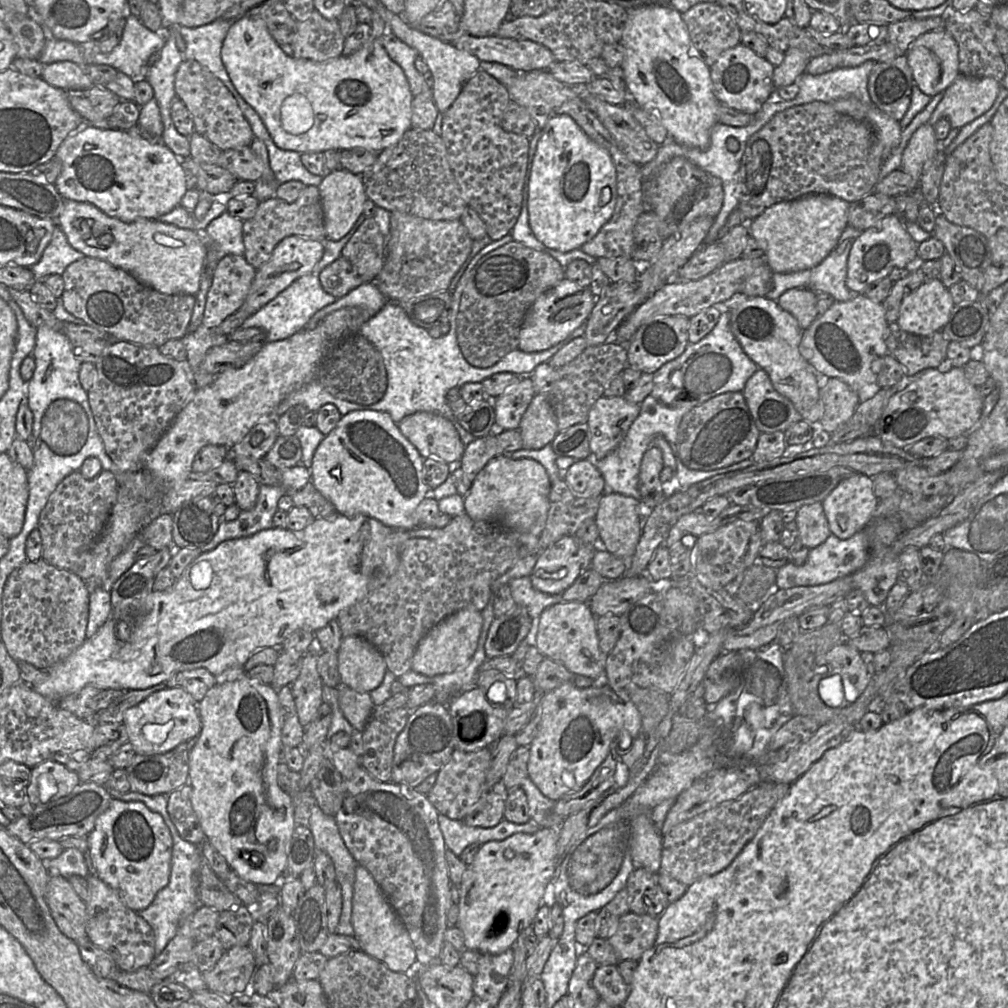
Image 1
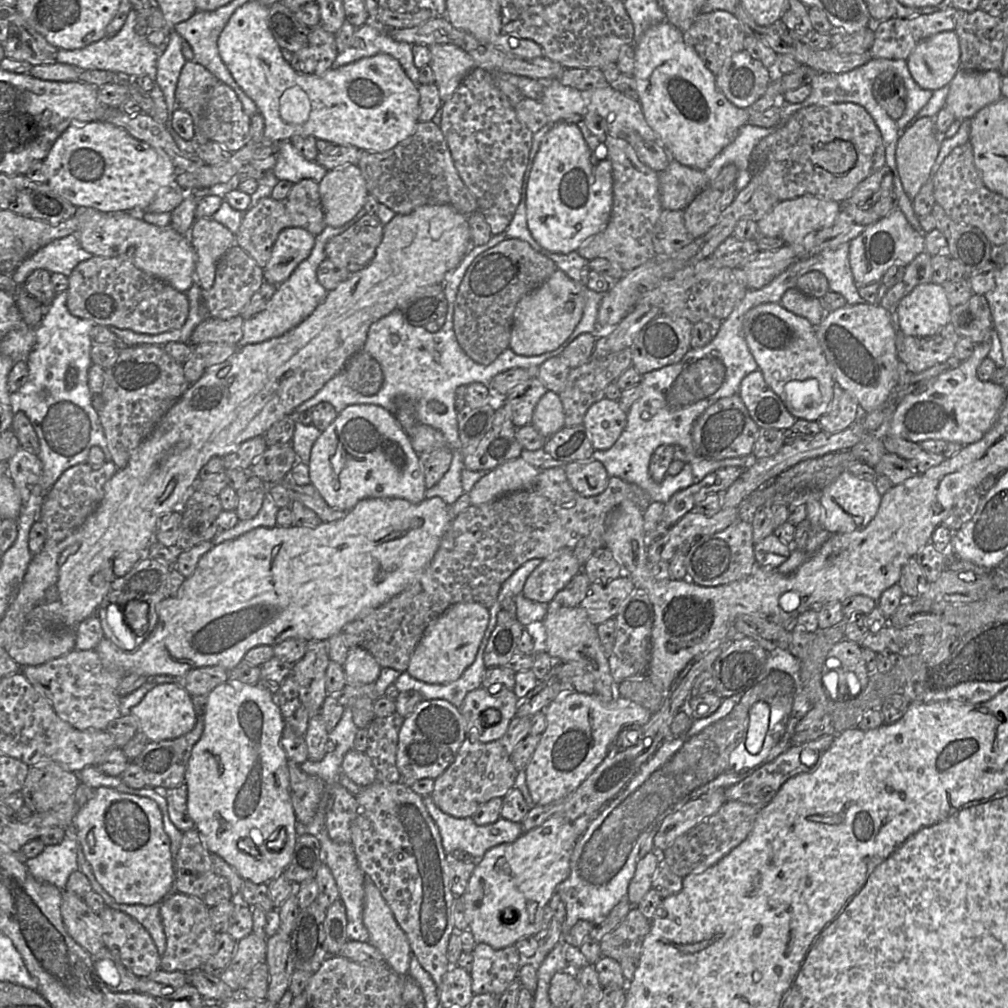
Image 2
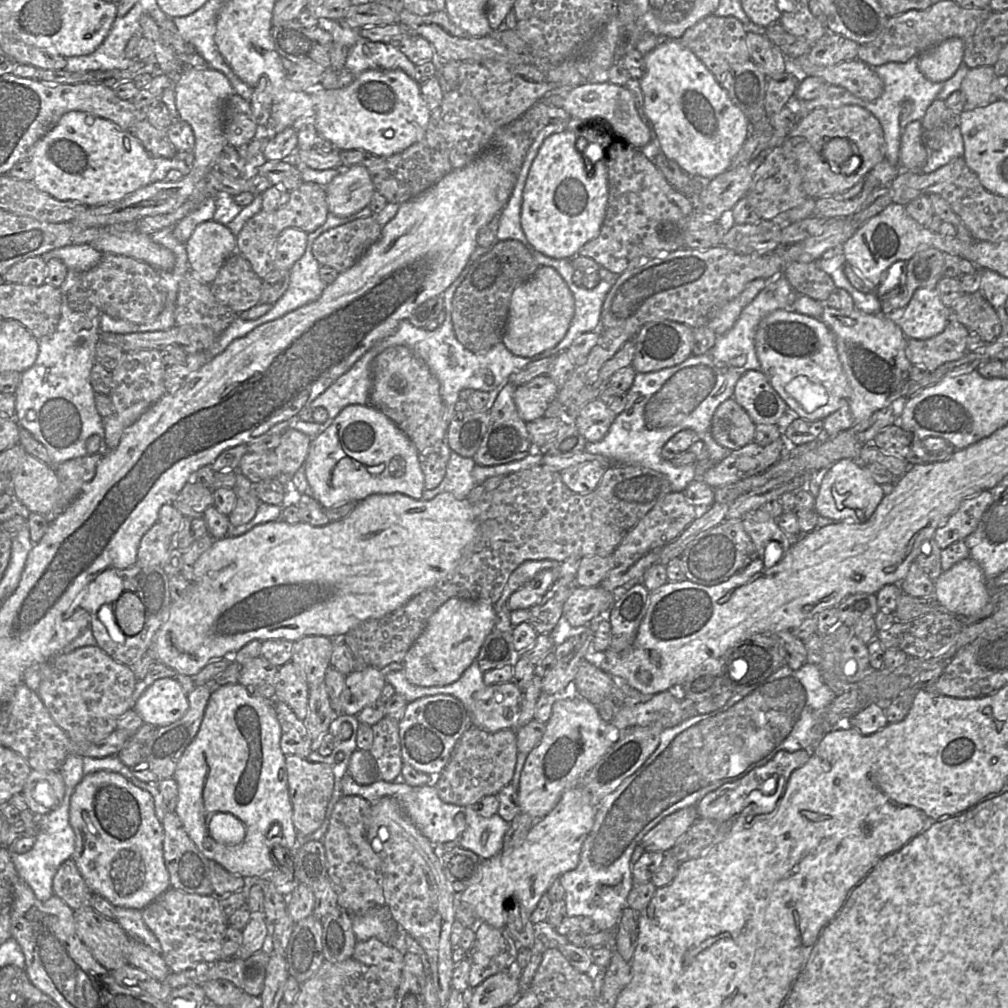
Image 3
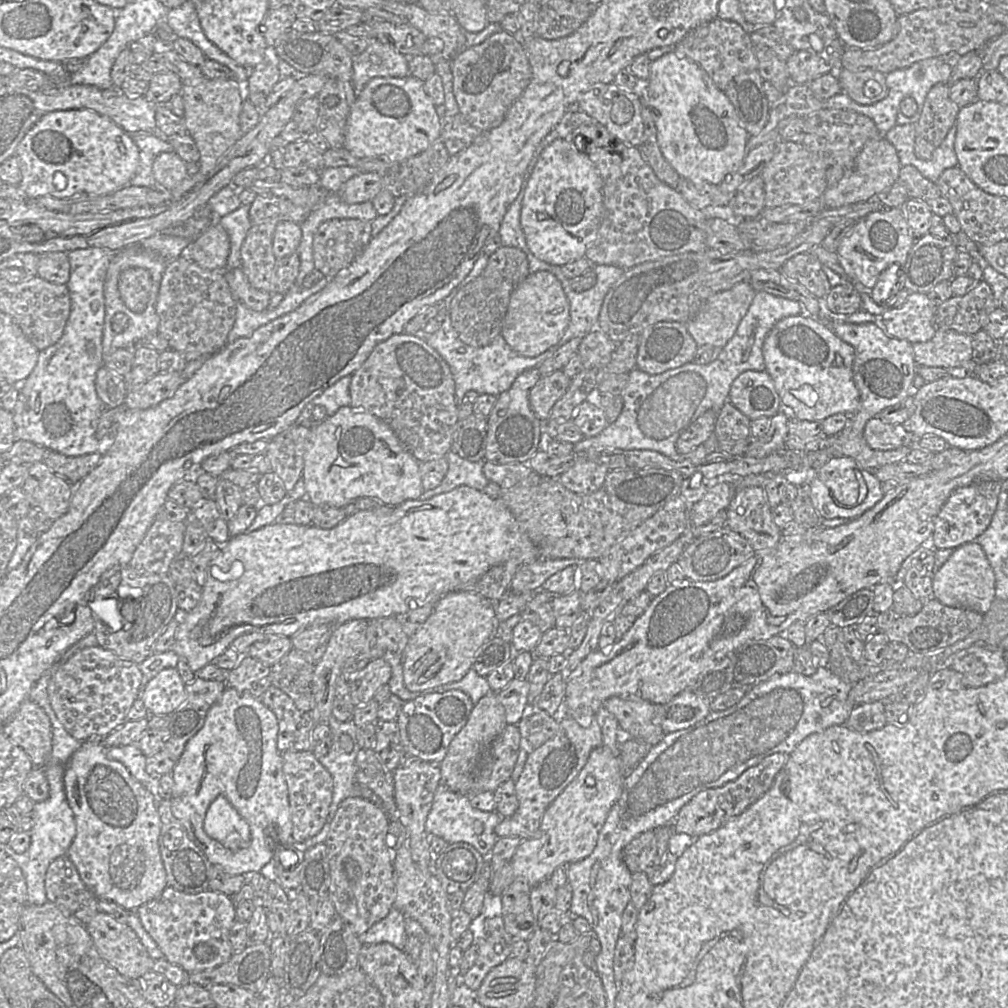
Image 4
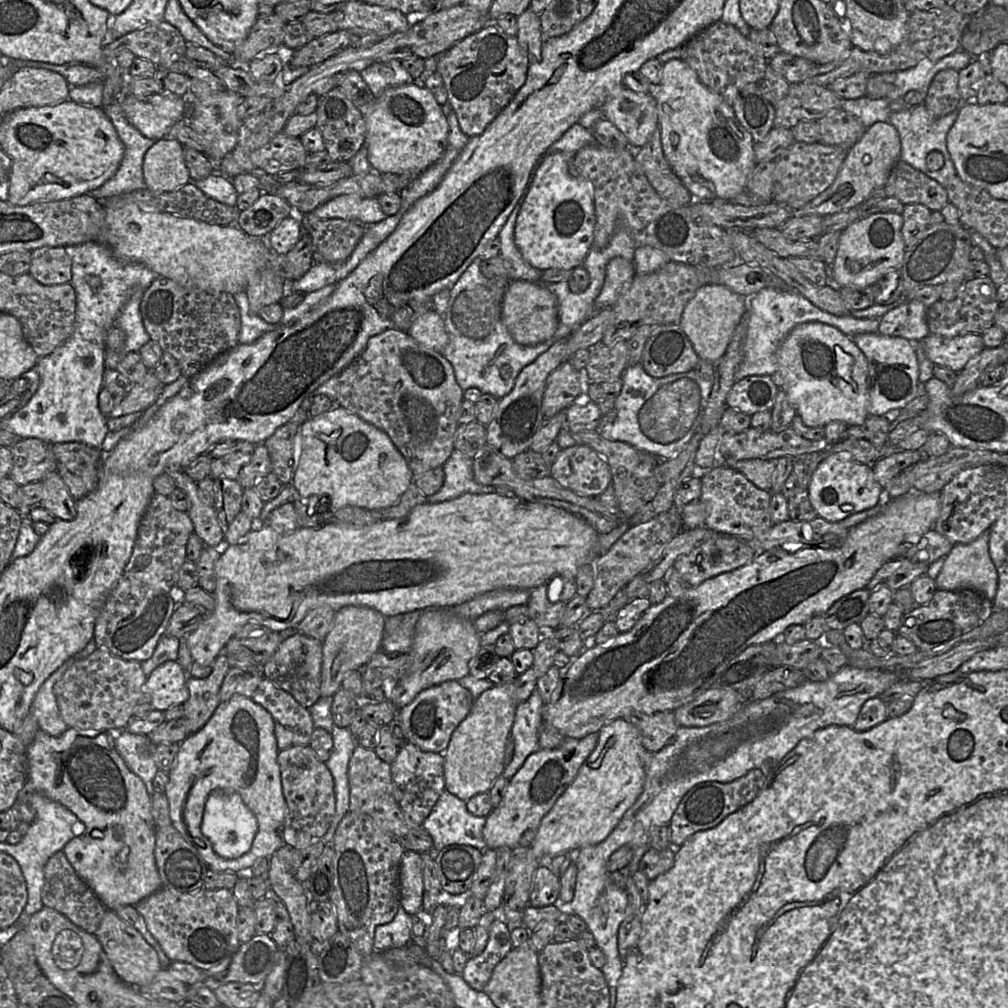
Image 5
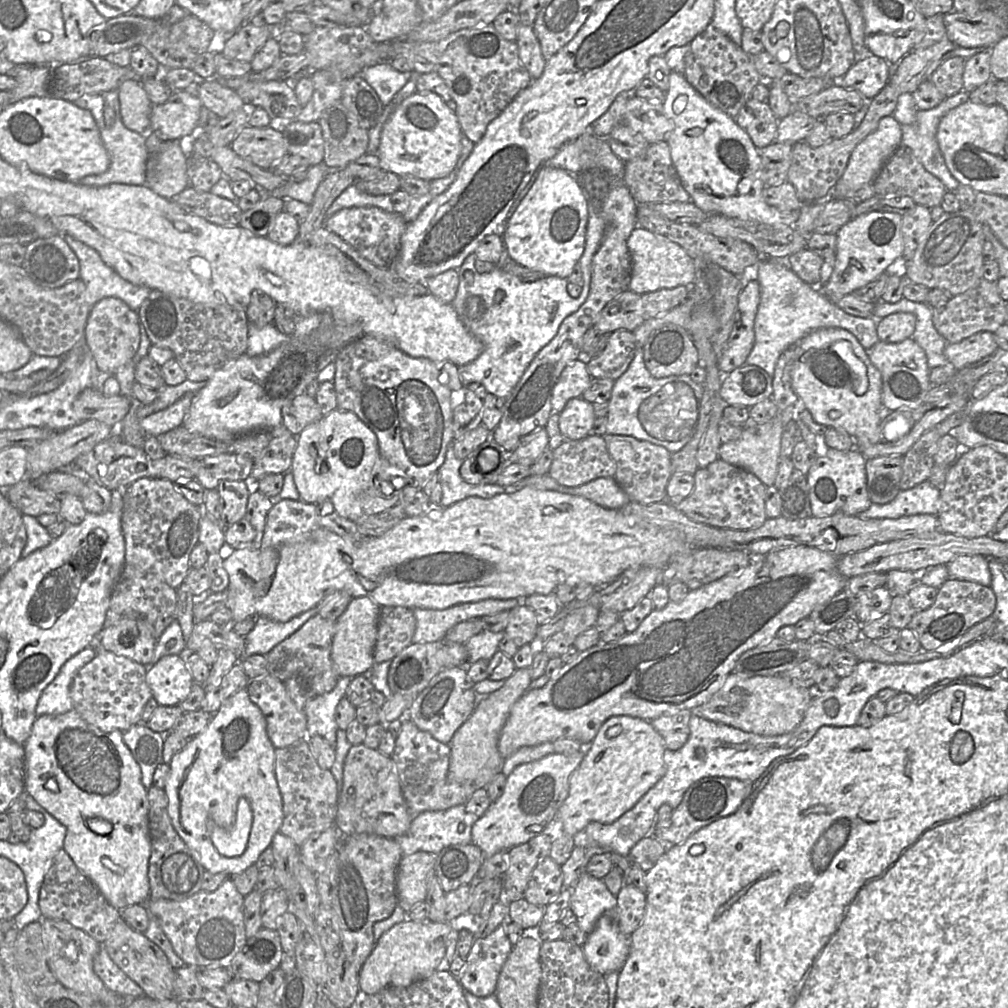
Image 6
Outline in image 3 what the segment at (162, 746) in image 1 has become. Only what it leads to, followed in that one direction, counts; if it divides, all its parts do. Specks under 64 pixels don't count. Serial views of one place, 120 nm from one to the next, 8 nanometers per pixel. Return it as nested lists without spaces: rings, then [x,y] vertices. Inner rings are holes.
[[[176,678],[154,681],[138,699],[135,710],[144,723],[158,728],[179,720],[189,708],[186,694]]]

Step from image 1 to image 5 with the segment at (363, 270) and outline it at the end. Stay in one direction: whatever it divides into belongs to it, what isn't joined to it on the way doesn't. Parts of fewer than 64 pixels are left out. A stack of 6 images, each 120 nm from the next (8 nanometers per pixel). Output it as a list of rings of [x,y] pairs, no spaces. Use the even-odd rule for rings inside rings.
[[[312,212],[298,215],[300,224],[311,237],[313,247],[329,264],[347,260],[365,233],[365,225],[345,219],[320,219]]]

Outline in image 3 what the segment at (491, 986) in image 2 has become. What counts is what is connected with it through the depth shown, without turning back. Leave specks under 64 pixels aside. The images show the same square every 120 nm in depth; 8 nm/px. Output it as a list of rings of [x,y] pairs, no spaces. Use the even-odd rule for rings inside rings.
[[[478,922],[476,926],[471,926],[476,933],[476,938],[473,942],[472,948],[468,951],[470,957],[471,969],[469,975],[469,987],[475,988],[479,986],[485,979],[505,970],[515,970],[515,963],[517,960],[517,953],[519,946],[510,936],[507,928],[495,928],[486,922]]]

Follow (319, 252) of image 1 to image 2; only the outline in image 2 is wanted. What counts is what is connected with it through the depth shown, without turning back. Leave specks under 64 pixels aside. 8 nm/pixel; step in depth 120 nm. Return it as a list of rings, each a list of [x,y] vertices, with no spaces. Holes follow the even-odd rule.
[[[303,228],[282,230],[273,245],[271,258],[263,269],[264,281],[279,286],[309,257],[314,245],[315,236]]]

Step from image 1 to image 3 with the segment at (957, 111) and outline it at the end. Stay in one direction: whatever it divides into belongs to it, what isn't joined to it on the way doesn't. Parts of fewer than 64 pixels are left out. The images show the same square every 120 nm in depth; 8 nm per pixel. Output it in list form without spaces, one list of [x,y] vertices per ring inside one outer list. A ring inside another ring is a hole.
[[[993,66],[969,69],[960,87],[965,96],[965,111],[987,106],[997,100],[992,93],[992,81],[995,77]]]

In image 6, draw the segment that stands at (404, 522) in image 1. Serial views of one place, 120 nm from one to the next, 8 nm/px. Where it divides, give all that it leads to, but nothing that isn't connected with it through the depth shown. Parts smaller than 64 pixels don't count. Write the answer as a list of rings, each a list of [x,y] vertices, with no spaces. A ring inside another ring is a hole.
[[[336,408],[297,435],[290,472],[301,501],[317,503],[330,500],[334,512],[355,522],[363,516],[381,513],[399,503],[401,490],[405,486],[402,477],[391,481],[396,490],[380,491],[380,483],[388,483],[376,478],[383,459],[376,435],[353,412]]]

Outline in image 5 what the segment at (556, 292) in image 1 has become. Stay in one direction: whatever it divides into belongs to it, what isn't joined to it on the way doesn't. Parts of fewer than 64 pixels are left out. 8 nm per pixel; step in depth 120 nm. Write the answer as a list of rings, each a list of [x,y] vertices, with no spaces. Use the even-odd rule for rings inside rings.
[[[512,281],[503,298],[501,321],[516,343],[523,346],[543,343],[555,334],[559,325],[557,297],[535,283]]]

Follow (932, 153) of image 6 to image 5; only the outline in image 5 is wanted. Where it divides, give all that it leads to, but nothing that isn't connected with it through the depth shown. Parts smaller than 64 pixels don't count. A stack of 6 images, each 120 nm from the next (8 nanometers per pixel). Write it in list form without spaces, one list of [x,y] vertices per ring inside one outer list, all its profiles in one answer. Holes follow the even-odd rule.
[[[961,100],[959,106],[948,115],[935,118],[925,107],[924,104],[917,106],[906,106],[903,110],[891,113],[887,122],[897,130],[901,142],[901,160],[910,164],[914,168],[925,173],[930,178],[936,180],[946,188],[949,179],[957,174],[955,164],[947,149],[947,134],[953,126],[962,107],[967,104]],[[931,151],[939,151],[944,156],[944,165],[937,171],[931,171],[926,165],[926,157]]]

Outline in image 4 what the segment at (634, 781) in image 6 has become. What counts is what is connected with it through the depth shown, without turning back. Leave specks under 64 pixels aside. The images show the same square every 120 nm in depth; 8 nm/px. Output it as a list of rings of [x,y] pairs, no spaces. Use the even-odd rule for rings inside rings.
[[[604,707],[600,708],[596,716],[602,731],[602,745],[591,751],[586,764],[577,777],[570,782],[548,806],[536,834],[530,839],[522,840],[511,861],[499,872],[493,874],[492,871],[489,891],[492,894],[497,894],[494,896],[502,896],[503,892],[517,877],[526,878],[531,888],[545,880],[550,880],[550,876],[558,866],[583,860],[588,857],[596,847],[599,832],[603,827],[612,806],[621,796],[625,779],[620,771],[619,765],[619,743],[617,739],[620,725],[618,720]]]

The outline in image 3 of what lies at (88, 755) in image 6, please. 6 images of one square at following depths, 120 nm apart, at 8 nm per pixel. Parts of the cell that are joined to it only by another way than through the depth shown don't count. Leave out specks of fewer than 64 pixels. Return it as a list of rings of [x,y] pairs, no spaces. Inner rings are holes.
[[[116,772],[86,774],[70,798],[69,821],[75,833],[72,860],[94,895],[107,899],[115,907],[143,910],[171,888],[170,874],[163,856],[164,831],[155,813],[153,796]]]

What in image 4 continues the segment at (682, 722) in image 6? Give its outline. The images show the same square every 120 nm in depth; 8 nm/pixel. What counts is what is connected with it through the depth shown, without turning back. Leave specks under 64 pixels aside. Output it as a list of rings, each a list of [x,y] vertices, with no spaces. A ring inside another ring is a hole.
[[[637,696],[611,697],[603,707],[613,714],[618,723],[631,738],[643,740],[652,747],[664,737],[655,705]]]

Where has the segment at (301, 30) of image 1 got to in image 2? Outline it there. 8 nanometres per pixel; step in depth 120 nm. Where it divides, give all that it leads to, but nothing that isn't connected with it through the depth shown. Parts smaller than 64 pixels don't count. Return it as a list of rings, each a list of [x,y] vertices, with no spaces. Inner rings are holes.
[[[320,24],[310,28],[308,44],[293,53],[292,68],[301,75],[322,75],[332,67],[338,55],[335,34]]]

